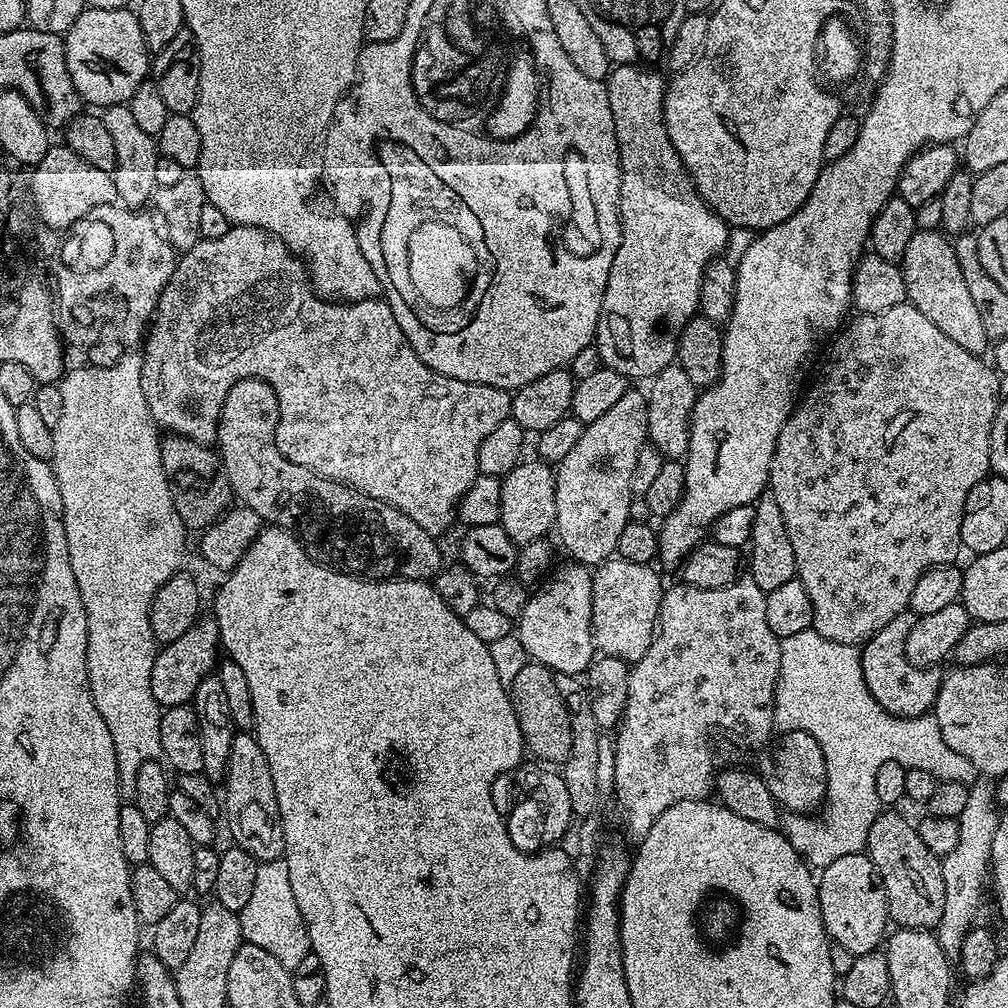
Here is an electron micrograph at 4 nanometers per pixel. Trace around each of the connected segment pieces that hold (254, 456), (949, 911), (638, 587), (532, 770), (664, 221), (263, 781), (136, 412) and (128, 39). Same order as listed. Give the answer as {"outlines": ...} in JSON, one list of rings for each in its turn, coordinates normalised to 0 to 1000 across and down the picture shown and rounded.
{"outlines":[[[[237,377],[224,393],[221,407],[218,408],[218,424],[214,426],[213,438],[216,439],[219,461],[230,483],[230,491],[241,503],[252,506],[259,517],[290,529],[310,556],[318,555],[317,540],[322,540],[325,543],[324,559],[337,565],[348,564],[350,556],[357,563],[374,563],[377,569],[381,569],[388,562],[389,555],[397,552],[396,570],[400,574],[428,576],[429,570],[441,563],[440,552],[433,541],[436,540],[434,533],[419,526],[419,522],[415,522],[411,514],[399,510],[399,506],[383,498],[375,498],[375,494],[359,490],[348,480],[317,472],[312,466],[304,466],[304,462],[296,462],[285,456],[274,441],[277,414],[276,395],[262,377]]],[[[808,625],[793,627],[780,631],[774,637],[774,668],[770,678],[770,699],[768,712],[770,722],[774,726],[796,724],[812,736],[815,742],[815,752],[819,754],[819,776],[821,788],[815,799],[817,811],[806,813],[805,809],[792,806],[782,806],[776,813],[776,824],[782,830],[788,843],[810,863],[823,859],[823,855],[831,855],[831,851],[839,851],[839,847],[851,847],[861,840],[861,817],[849,817],[849,809],[868,812],[873,809],[875,800],[867,788],[867,768],[871,768],[871,760],[875,756],[891,756],[897,762],[914,762],[919,764],[931,776],[941,774],[951,778],[961,779],[957,803],[949,811],[951,827],[948,839],[938,849],[934,850],[935,873],[938,876],[938,903],[935,905],[935,915],[928,922],[927,928],[936,944],[941,951],[949,951],[953,944],[954,933],[969,913],[968,907],[974,891],[974,879],[982,863],[984,837],[986,827],[991,817],[991,807],[988,804],[987,789],[983,775],[970,773],[968,761],[950,744],[942,744],[938,740],[938,732],[935,732],[935,724],[931,724],[928,709],[888,710],[883,708],[863,688],[859,681],[859,673],[855,669],[853,656],[854,644],[848,639],[823,637],[823,633],[815,633]]],[[[604,554],[587,568],[588,605],[587,605],[587,638],[600,651],[614,655],[630,657],[641,649],[655,613],[655,594],[659,592],[660,580],[655,580],[655,571],[647,560],[621,558],[614,554]]],[[[521,757],[515,763],[514,769],[516,769],[516,778],[520,781],[520,787],[517,788],[516,795],[509,800],[508,807],[503,807],[502,816],[506,831],[510,835],[510,839],[514,839],[514,843],[519,845],[538,845],[541,841],[547,841],[557,836],[568,820],[569,811],[567,809],[567,801],[565,800],[565,787],[562,785],[559,769],[555,765],[541,760],[539,757],[527,757]]],[[[616,63],[606,68],[601,80],[603,96],[605,97],[605,109],[609,117],[609,133],[613,137],[613,149],[615,150],[615,243],[609,252],[609,260],[605,268],[605,276],[601,280],[601,292],[597,296],[597,308],[591,324],[591,336],[589,344],[595,352],[595,360],[598,364],[609,367],[613,371],[624,375],[640,373],[646,375],[652,373],[661,363],[665,363],[671,356],[671,344],[677,327],[691,313],[694,308],[694,289],[696,288],[696,272],[703,258],[711,257],[718,245],[724,242],[724,226],[718,221],[715,214],[710,213],[688,185],[677,157],[669,149],[669,141],[665,141],[665,133],[661,133],[661,121],[659,120],[659,89],[661,86],[660,76],[647,71],[646,66],[632,65],[630,63]]],[[[235,725],[228,740],[226,761],[220,775],[220,802],[226,805],[226,821],[230,825],[280,826],[276,792],[272,788],[272,768],[268,768],[268,756],[264,756],[264,748],[260,748],[260,740],[249,725]]],[[[124,347],[113,363],[82,363],[72,369],[71,366],[64,368],[58,381],[62,387],[62,415],[58,415],[58,423],[52,427],[54,450],[50,457],[62,490],[69,562],[85,605],[87,680],[93,700],[97,700],[97,708],[101,708],[109,732],[113,732],[119,792],[123,796],[134,795],[135,769],[141,758],[160,749],[161,703],[149,685],[149,669],[153,665],[157,637],[153,625],[149,625],[147,606],[155,586],[180,566],[185,531],[181,514],[177,514],[177,506],[173,506],[173,494],[161,462],[161,433],[149,411],[149,403],[145,403],[145,391],[141,391],[142,358],[138,348]]],[[[84,7],[83,13],[62,37],[65,67],[84,104],[96,103],[96,108],[102,109],[114,103],[126,103],[139,82],[148,78],[149,53],[134,11]]]]}

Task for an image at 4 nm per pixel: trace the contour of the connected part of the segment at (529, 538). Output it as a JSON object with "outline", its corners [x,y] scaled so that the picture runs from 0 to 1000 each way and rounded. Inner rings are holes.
{"outline":[[[517,455],[496,478],[498,482],[498,510],[496,521],[514,542],[540,536],[552,522],[552,469],[549,461],[535,455]]]}

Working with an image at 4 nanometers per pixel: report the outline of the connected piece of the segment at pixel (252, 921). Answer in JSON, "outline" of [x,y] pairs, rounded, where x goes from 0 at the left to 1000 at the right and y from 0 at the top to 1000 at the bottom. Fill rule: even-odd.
{"outline":[[[277,852],[261,854],[258,857],[252,874],[252,884],[244,894],[244,899],[236,906],[240,927],[245,936],[264,942],[270,949],[276,950],[276,954],[300,954],[300,950],[307,948],[310,936],[306,930],[306,919],[296,903],[296,895],[292,895],[285,852]]]}

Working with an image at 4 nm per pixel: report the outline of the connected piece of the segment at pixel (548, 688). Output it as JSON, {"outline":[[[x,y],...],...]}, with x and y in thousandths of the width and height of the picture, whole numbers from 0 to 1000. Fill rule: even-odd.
{"outline":[[[522,657],[508,671],[508,679],[503,680],[504,690],[508,694],[508,703],[514,712],[518,724],[521,743],[528,746],[533,755],[544,760],[559,759],[565,748],[565,708],[554,681],[549,665],[540,659]]]}

